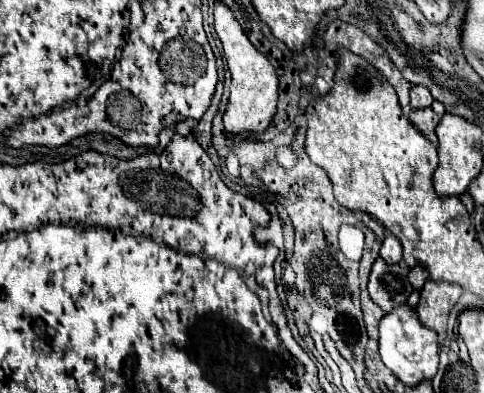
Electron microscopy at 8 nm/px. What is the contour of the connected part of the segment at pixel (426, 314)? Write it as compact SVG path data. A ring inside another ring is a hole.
M426 280L420 292L420 302L418 302L416 312L424 326L434 328L438 332L440 344L444 344L448 316L450 316L452 306L458 302L460 294L462 294L462 288L456 284L432 282L432 280Z

